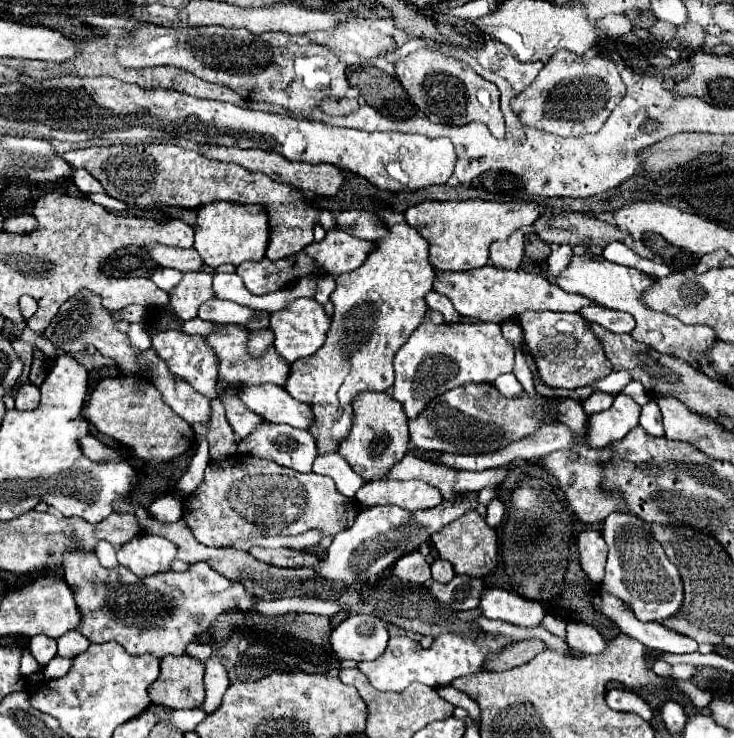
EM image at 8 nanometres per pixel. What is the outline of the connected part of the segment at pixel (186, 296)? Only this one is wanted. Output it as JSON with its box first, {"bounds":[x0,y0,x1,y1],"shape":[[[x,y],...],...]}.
{"bounds":[170,272,214,322],"shape":[[[188,272],[182,282],[170,292],[170,304],[174,312],[186,322],[198,314],[200,304],[214,298],[210,272]]]}

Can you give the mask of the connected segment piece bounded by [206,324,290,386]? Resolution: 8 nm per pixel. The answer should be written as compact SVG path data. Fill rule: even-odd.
M228 324L228 326L220 326L220 330L216 334L206 336L206 342L210 348L214 348L214 352L220 358L220 370L218 370L218 378L230 384L264 384L264 382L272 382L278 386L286 384L290 366L284 364L284 360L280 360L276 356L276 350L270 348L262 358L254 360L248 352L246 352L246 330L242 326L236 324Z

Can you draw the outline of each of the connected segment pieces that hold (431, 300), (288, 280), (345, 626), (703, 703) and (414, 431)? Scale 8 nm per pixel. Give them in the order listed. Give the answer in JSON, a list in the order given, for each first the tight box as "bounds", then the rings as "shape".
[{"bounds":[424,292,462,324],"shape":[[[428,292],[424,300],[426,300],[428,308],[440,312],[448,324],[458,324],[458,322],[462,320],[460,314],[456,312],[456,308],[452,306],[452,302],[450,302],[446,296],[442,296],[442,294],[438,294],[438,292]]]},{"bounds":[236,252,318,296],"shape":[[[298,252],[276,262],[268,258],[258,262],[242,262],[236,272],[244,280],[248,292],[262,296],[294,286],[308,274],[318,274],[318,266],[312,258],[308,258],[306,252]]]},{"bounds":[328,616,388,660],"shape":[[[348,616],[328,638],[336,660],[376,660],[388,644],[388,632],[376,616]]]},{"bounds":[678,681,712,709],"shape":[[[691,681],[678,682],[678,689],[689,698],[697,709],[705,708],[712,700],[711,692],[704,691],[695,686]]]},{"bounds":[410,384,542,454],"shape":[[[466,384],[452,388],[444,392],[442,396],[434,398],[428,408],[416,418],[416,422],[410,422],[410,440],[420,448],[428,452],[452,452],[452,454],[486,454],[506,448],[512,442],[518,442],[530,434],[534,434],[542,426],[540,418],[534,414],[534,400],[528,392],[522,392],[520,396],[506,398],[502,396],[494,384]]]}]

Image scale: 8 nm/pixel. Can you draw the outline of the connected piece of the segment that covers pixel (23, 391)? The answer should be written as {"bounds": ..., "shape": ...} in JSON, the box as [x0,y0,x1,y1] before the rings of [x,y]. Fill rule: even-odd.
{"bounds":[16,380,40,410],"shape":[[[30,380],[20,384],[16,390],[16,408],[18,410],[32,410],[40,404],[40,390]]]}

